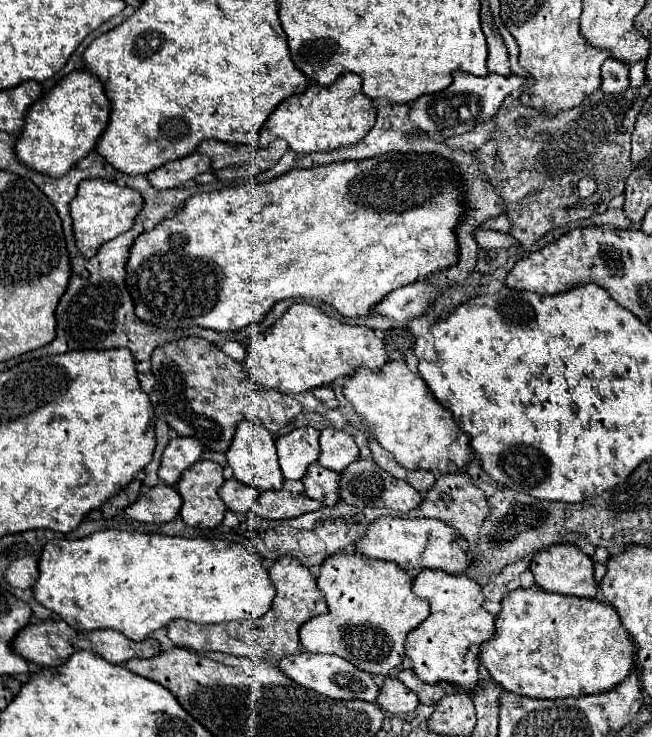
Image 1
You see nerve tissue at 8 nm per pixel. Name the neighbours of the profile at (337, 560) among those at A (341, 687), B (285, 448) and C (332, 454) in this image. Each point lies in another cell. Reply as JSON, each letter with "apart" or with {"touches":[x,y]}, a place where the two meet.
{"A":{"touches":[341,657]},"B":"apart","C":"apart"}

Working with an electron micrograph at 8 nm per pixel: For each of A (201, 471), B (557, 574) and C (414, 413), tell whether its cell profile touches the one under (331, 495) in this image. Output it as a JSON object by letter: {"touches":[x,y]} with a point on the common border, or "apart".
{"A":"apart","B":"apart","C":"apart"}

